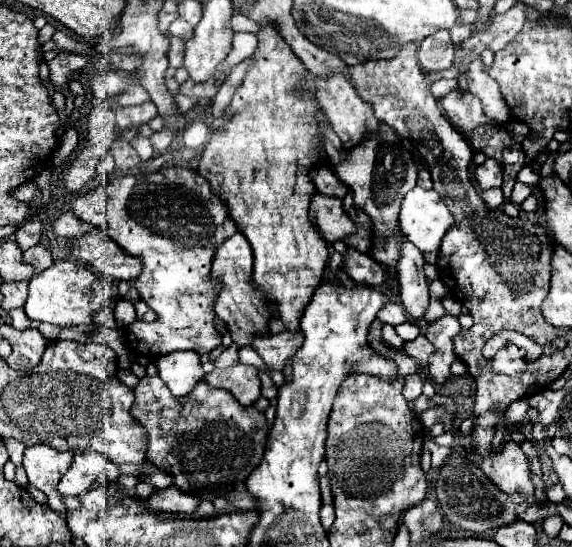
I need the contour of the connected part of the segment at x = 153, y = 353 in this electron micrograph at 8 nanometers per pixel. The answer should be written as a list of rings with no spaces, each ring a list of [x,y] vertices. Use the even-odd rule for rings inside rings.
[[[171,166],[161,168],[155,174],[127,174],[121,178],[111,180],[103,188],[95,188],[91,194],[81,196],[73,202],[71,210],[83,222],[99,226],[99,210],[103,210],[107,218],[107,234],[129,254],[137,256],[143,262],[143,272],[135,280],[135,288],[139,290],[141,300],[155,310],[159,316],[157,322],[151,324],[131,324],[127,328],[127,342],[129,346],[147,358],[159,358],[179,350],[191,350],[197,354],[209,354],[213,348],[221,344],[221,334],[215,328],[215,310],[211,308],[211,296],[215,296],[215,280],[211,280],[211,260],[215,256],[215,244],[223,244],[227,236],[237,232],[237,224],[229,214],[229,208],[223,206],[223,200],[211,192],[211,186],[203,176],[197,174],[193,168],[185,166]],[[191,204],[213,204],[213,224],[205,224],[203,212]]]

